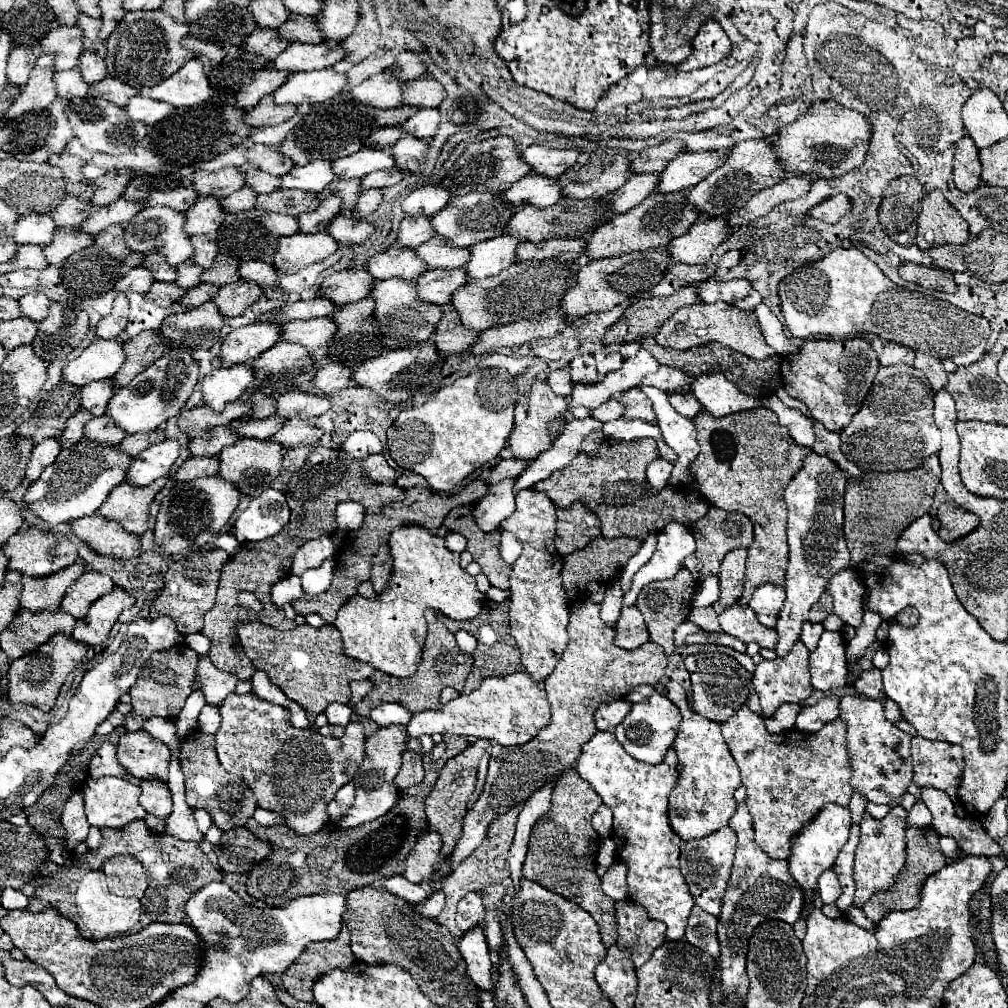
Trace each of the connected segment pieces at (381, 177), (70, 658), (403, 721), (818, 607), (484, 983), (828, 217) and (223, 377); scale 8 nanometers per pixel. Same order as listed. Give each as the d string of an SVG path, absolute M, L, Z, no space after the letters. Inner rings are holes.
M390 168L390 170L378 170L374 174L368 174L360 180L360 190L368 190L368 188L386 188L392 186L396 182L402 180L402 172L398 168Z
M56 634L32 654L14 660L8 670L8 700L12 704L30 704L30 706L38 706L42 712L50 712L54 708L62 684L66 682L68 674L76 668L76 664L84 660L86 650L88 648L84 644L74 642L64 634Z
M380 704L376 708L372 708L370 718L378 724L378 726L388 726L388 724L396 724L396 726L406 726L412 718L410 710L402 704Z
M824 592L819 601L815 604L815 608L810 611L809 621L814 623L822 623L824 619L832 613L832 597L829 593Z
M474 926L458 940L458 948L462 958L468 966L468 976L474 978L476 986L482 990L492 988L492 962L488 956L488 942L484 936L484 930L480 926Z
M836 194L836 196L830 196L826 198L824 202L820 202L818 206L814 206L810 210L810 214L818 220L824 220L824 222L838 222L844 214L848 214L850 210L850 200L846 198L846 194Z
M234 364L230 368L218 368L202 376L202 404L210 406L214 412L224 410L226 404L238 400L238 396L252 382L250 364Z

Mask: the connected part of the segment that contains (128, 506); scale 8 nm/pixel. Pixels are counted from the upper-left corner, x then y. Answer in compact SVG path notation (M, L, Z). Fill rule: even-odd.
M160 478L150 486L130 486L128 482L122 482L108 494L106 502L102 502L98 514L122 524L130 534L142 534L146 530L148 506L164 482L166 478Z

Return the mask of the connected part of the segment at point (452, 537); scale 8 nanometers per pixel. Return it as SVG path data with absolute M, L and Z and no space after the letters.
M456 532L446 534L444 542L446 542L446 548L448 548L448 550L458 552L458 554L460 554L460 552L464 550L464 546L466 546L466 538L462 538L462 534L456 534Z

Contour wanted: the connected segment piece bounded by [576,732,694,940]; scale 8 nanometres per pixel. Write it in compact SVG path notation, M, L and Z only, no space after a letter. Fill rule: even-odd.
M596 732L584 746L582 754L576 762L578 774L590 782L590 786L600 794L604 804L614 812L614 832L612 838L618 846L618 860L628 866L628 888L630 888L630 900L638 902L640 906L646 908L648 916L654 920L662 920L668 930L666 938L668 940L682 940L684 938L684 928L690 916L690 910L694 906L692 894L688 890L688 884L684 882L680 868L678 868L678 856L680 856L680 844L682 840L674 834L674 830L668 824L668 794L672 786L678 780L676 772L676 752L670 748L664 756L664 760L656 766L644 764L634 760L622 744L614 738L612 732Z

